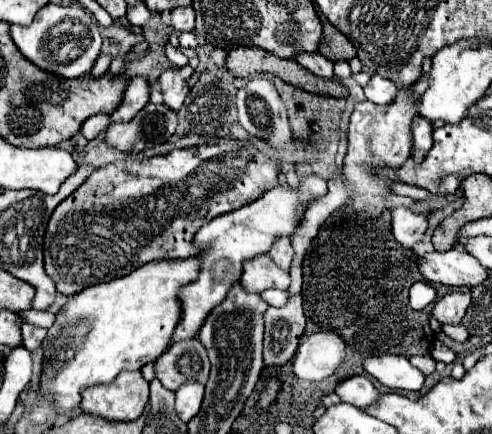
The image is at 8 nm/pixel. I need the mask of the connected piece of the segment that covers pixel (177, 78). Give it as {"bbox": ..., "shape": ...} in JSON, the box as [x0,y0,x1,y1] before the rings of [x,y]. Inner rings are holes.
{"bbox":[159,65,193,111],"shape":[[[189,65],[179,67],[179,69],[165,69],[159,77],[161,81],[161,91],[165,97],[165,105],[173,111],[179,111],[187,93],[189,93],[189,77],[193,69]]]}

